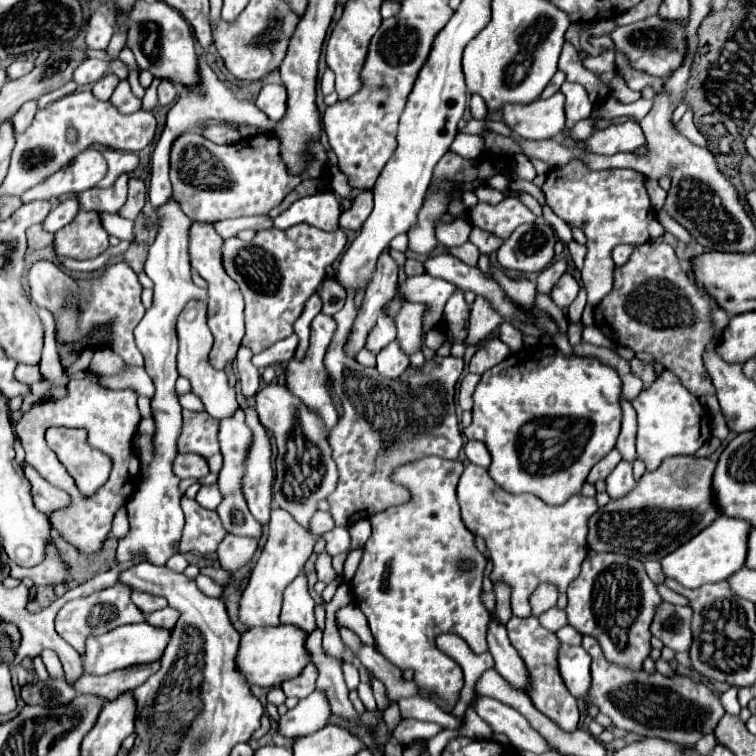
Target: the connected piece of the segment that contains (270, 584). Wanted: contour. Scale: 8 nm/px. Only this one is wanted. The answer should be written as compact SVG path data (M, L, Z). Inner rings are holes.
M274 509L270 519L270 535L264 545L264 551L250 575L250 581L242 593L240 601L240 621L248 627L276 627L280 625L278 615L282 607L282 593L284 589L298 577L302 571L306 559L312 555L312 547L316 543L316 537L302 527L294 517L284 509Z

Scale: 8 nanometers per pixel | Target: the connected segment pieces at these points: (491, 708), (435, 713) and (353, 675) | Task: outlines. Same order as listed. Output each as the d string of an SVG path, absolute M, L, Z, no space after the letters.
M480 695L476 699L476 713L492 727L494 733L504 733L510 739L510 745L518 751L548 751L546 741L530 727L526 717L522 717L516 709Z
M422 697L400 699L398 705L400 705L400 713L402 713L403 718L435 722L442 727L446 727L446 729L460 729L464 725L464 719L462 717L454 717L454 715L442 711L432 701L426 701Z
M344 663L342 665L342 670L349 691L357 689L360 683L358 669L351 663Z

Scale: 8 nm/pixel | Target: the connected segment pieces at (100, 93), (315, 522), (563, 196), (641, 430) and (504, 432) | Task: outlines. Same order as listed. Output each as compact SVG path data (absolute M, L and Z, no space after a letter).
M110 73L110 75L106 75L102 81L94 83L92 91L94 91L94 95L96 95L98 99L102 99L102 101L108 101L108 99L112 97L114 89L118 87L118 83L120 83L120 79L118 79L118 77L114 77L114 73Z
M316 511L314 517L310 519L310 531L316 537L320 537L324 531L330 531L332 527L334 527L334 521L332 521L332 517L330 517L328 511Z
M572 159L564 167L550 169L546 175L546 183L542 185L546 203L560 219L580 227L588 239L588 253L580 273L588 295L588 305L592 307L596 307L598 301L602 301L602 297L606 297L612 289L612 247L620 243L640 245L654 241L664 233L662 225L656 223L656 211L648 199L644 183L646 177L634 169L592 171L578 159Z
M664 369L656 373L656 379L650 383L650 387L642 389L638 397L632 399L632 407L638 415L636 455L640 461L644 461L648 471L654 471L666 457L694 455L710 437L708 413L702 409L698 399L694 399L694 395L682 387L672 371Z
M524 347L482 375L474 391L472 425L464 429L464 435L486 443L492 455L490 477L502 489L534 493L550 505L562 505L574 493L580 493L588 471L616 445L622 421L620 387L618 373L594 357L566 359L556 347Z

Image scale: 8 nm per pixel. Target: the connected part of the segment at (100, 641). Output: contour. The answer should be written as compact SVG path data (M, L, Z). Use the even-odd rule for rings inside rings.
M146 621L136 623L136 625L122 625L104 635L92 635L86 639L86 651L82 655L82 669L84 669L84 673L104 675L104 673L124 669L130 665L156 661L162 657L168 637L170 637L168 629L156 629L156 627L148 625Z

